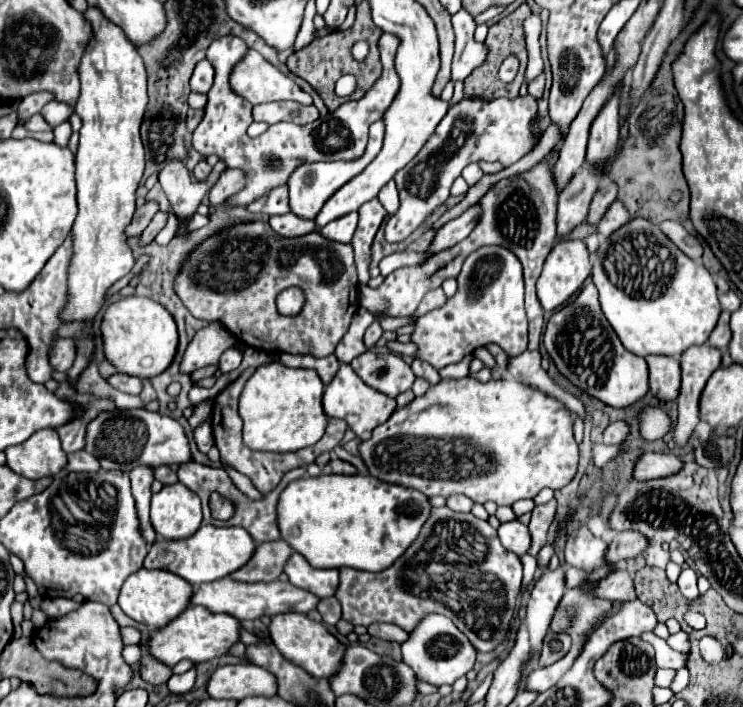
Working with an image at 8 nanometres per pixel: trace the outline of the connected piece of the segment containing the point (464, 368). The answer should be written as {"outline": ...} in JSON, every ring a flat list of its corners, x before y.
{"outline":[[466,356,462,362,444,366,444,368,440,368,438,372,440,372,442,378,464,378,464,376,468,374,468,364,470,364,470,360,472,360,472,356]]}

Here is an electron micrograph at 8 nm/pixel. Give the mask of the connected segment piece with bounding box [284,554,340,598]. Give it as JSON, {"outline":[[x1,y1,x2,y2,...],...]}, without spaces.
{"outline":[[292,554,284,572,288,574,290,582,296,588,308,590,312,594,316,594,318,598,330,598,334,596,336,588,338,588,338,570,318,570,312,568,310,562,302,556,302,554]]}

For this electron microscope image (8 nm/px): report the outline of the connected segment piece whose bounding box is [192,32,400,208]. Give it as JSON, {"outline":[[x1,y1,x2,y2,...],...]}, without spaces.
{"outline":[[384,32,378,40,378,50,384,62,384,72,380,80,374,82,374,86,360,100,348,100,338,110,306,126,278,122,270,126,270,130,266,130,262,136,250,138,246,134,246,128,252,124,252,104,246,98,238,96,228,84,232,66,244,56,246,44,238,36,222,36,210,44,206,58,212,62,216,76,208,92,204,118,192,134,192,146,196,152,204,156,216,154,222,162,226,162,226,168,242,168,242,172,246,172,246,188,242,188,242,192,236,192,234,196,230,196,230,200,224,202,228,208,248,206,250,202,266,196,266,192,278,186,284,186,288,178,292,176,292,172,306,162,354,160,364,154,366,144,368,144,368,126,376,122,378,118,382,118,382,112,390,108,400,88,398,72,394,66,394,56,398,50,398,36]]}

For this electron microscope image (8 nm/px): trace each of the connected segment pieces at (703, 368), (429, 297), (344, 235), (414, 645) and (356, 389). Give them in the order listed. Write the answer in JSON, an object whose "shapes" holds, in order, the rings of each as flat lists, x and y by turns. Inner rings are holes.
{"shapes":[[[710,344,690,346,682,354,682,390,678,396,678,422,674,428,674,442,684,446,694,426,698,424,698,400,708,378,720,368,722,352]],[[442,288,432,290,432,292,428,292,428,294,424,296,424,300,420,302,420,306,418,306,418,310,416,310,416,314,414,314,414,316,422,316,422,314,426,314,426,312,434,310,434,308,440,308,442,304,446,304,446,300,448,300,448,298,444,296]],[[352,212,352,214,346,214,342,218,336,218,334,222,326,224,324,228,320,228,320,234,326,236,328,240,332,240,332,242,344,242,346,244,354,236,356,222,358,222,358,214]],[[430,614,424,616,418,628,410,632,408,640,402,642,402,660,414,668,418,680,442,686,454,684,454,680,466,676,474,668,476,648,470,644,470,640,466,640,464,632,458,632,458,628,454,628,454,622,450,618,442,614]],[[342,362,340,368,338,368,338,376,334,376,334,380,330,380,330,384,326,384,324,388,324,398,322,398,322,404,324,404,324,412,328,416,336,416,336,418,342,418,348,422,348,426,354,430,354,434,362,440,370,438,372,430,386,422,390,418,390,414,396,410,396,400,382,394,382,392,376,392,374,388,366,386,360,376,350,368,350,364]]]}

